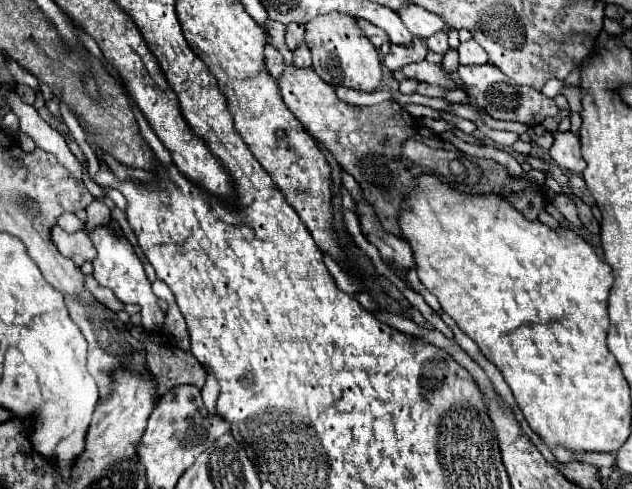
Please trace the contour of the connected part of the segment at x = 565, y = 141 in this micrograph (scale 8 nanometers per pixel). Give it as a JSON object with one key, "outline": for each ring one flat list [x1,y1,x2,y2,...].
{"outline":[[555,132,555,142,549,150,555,164,567,172,581,174,587,166,587,162,581,156,581,144,579,138,573,132]]}

